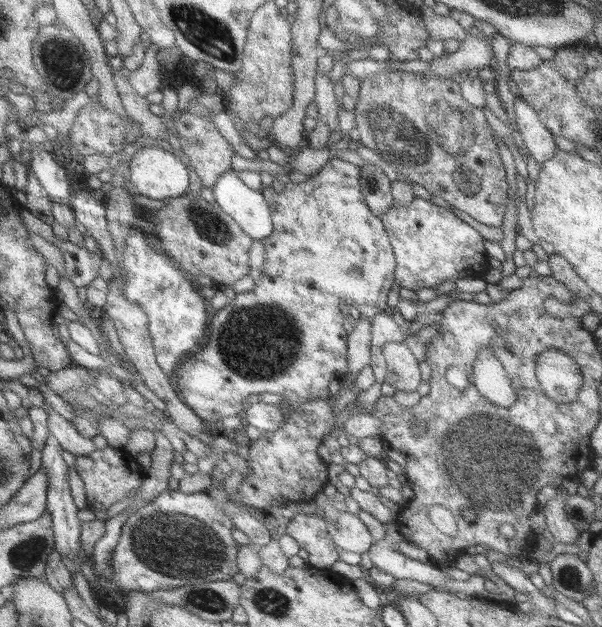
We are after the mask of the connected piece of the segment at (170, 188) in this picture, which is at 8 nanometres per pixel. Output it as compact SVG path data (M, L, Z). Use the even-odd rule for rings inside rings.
M161 147L140 148L130 162L130 181L152 200L182 197L190 192L190 172L183 154Z

